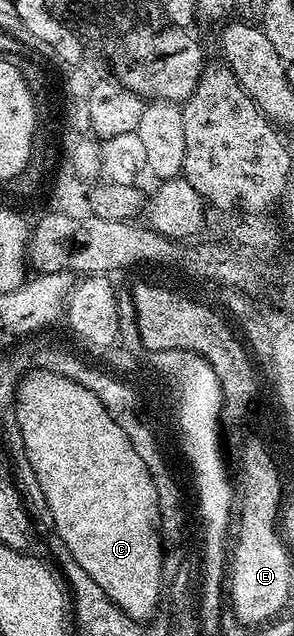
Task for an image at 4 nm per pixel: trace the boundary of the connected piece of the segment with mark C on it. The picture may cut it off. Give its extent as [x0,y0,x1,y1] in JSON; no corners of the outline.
[16,369,166,620]

